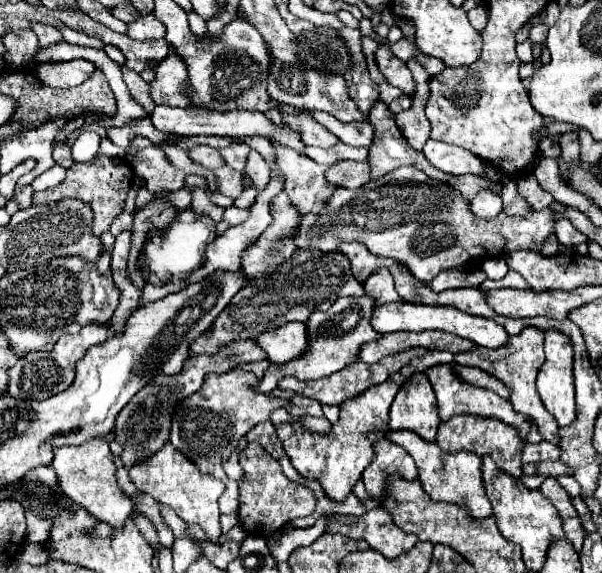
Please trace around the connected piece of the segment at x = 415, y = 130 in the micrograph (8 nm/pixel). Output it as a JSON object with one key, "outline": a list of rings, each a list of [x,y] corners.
{"outline":[[[408,62],[408,68],[412,70],[412,76],[418,82],[418,86],[412,96],[412,108],[402,114],[396,114],[396,124],[400,126],[404,138],[412,144],[412,148],[422,150],[422,146],[430,136],[430,122],[424,112],[430,96],[430,90],[428,90],[430,76],[422,70],[422,66],[418,66],[418,62]]]}

